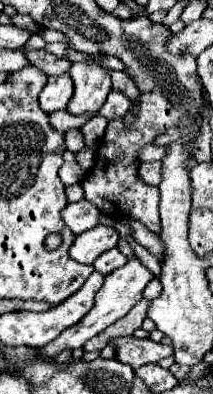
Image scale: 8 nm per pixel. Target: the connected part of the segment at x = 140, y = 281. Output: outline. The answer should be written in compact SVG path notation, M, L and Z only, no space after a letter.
M137 256L129 258L127 264L125 264L123 268L117 268L115 272L111 272L111 274L105 278L101 290L99 290L97 296L95 296L95 306L83 316L83 320L77 322L75 326L67 328L67 330L63 330L61 336L57 336L51 344L43 346L43 348L41 348L43 354L55 358L55 356L57 356L61 350L65 350L65 348L75 350L75 348L83 346L89 338L97 336L101 330L105 330L107 326L111 326L113 322L117 322L119 318L123 318L123 316L125 316L125 314L127 314L127 312L129 312L129 310L131 310L131 308L143 298L141 292L143 292L143 288L147 286L147 282L149 282L151 278L153 278L153 274L151 274L151 272L139 262Z

